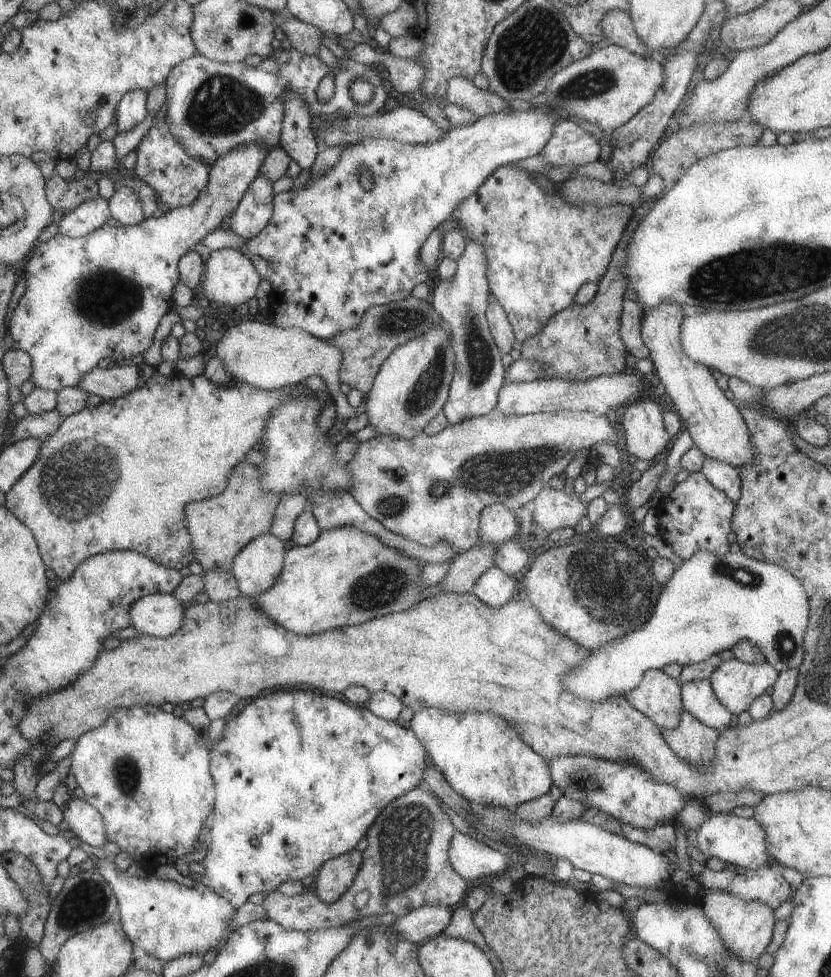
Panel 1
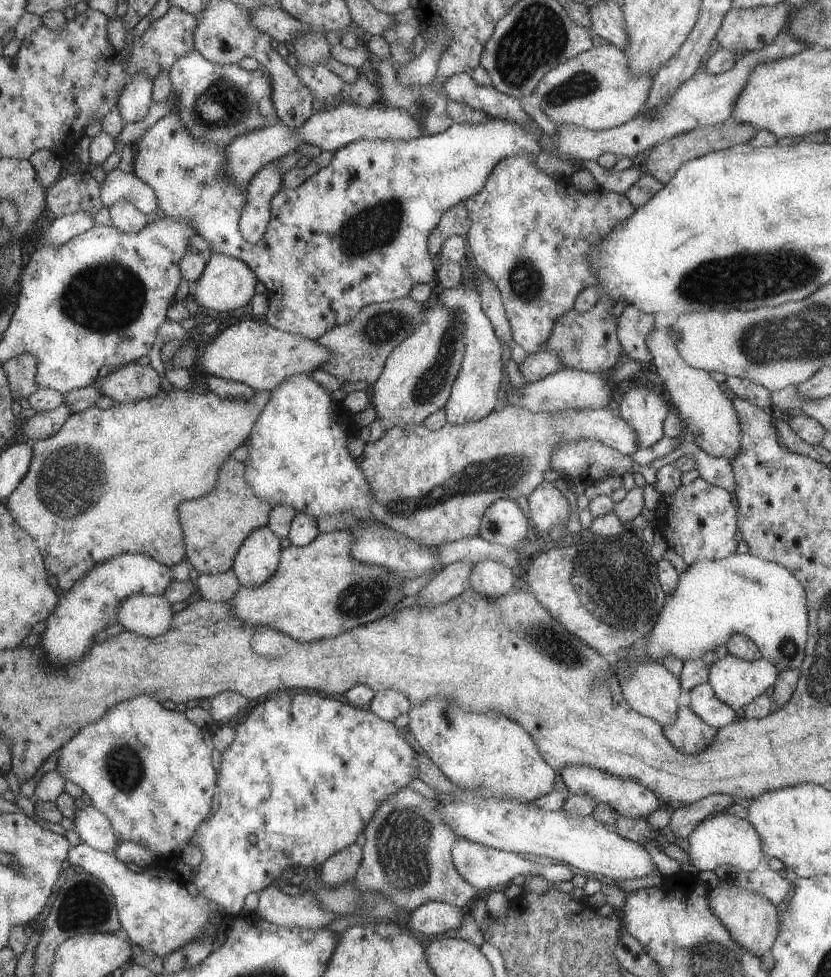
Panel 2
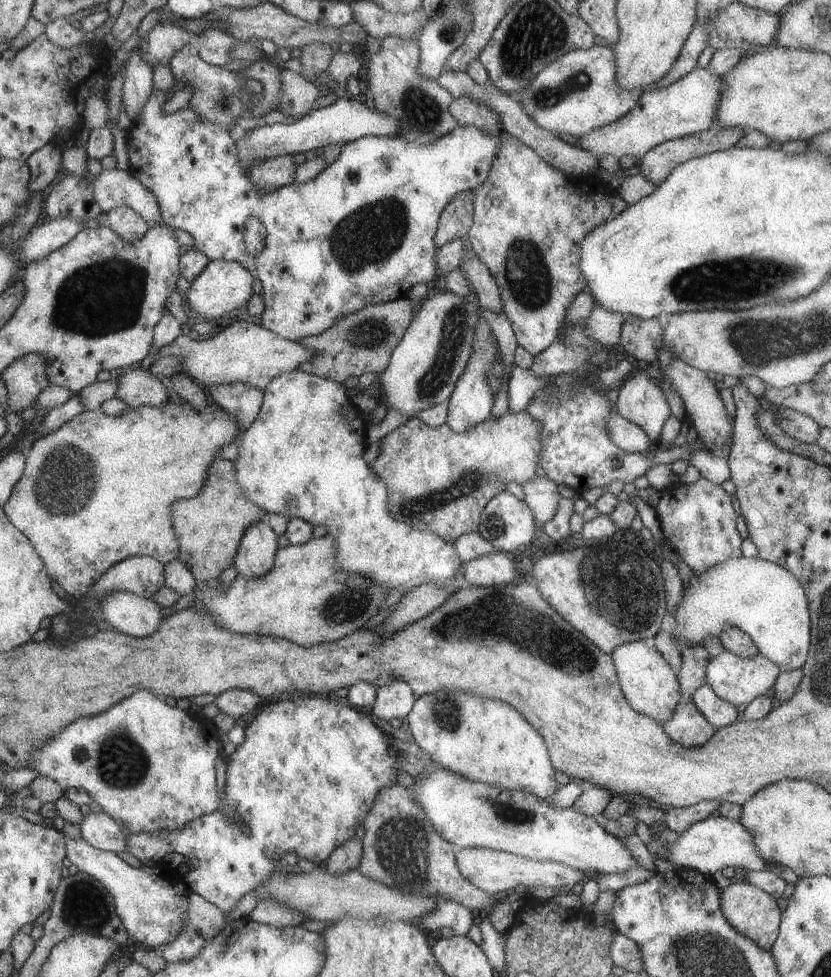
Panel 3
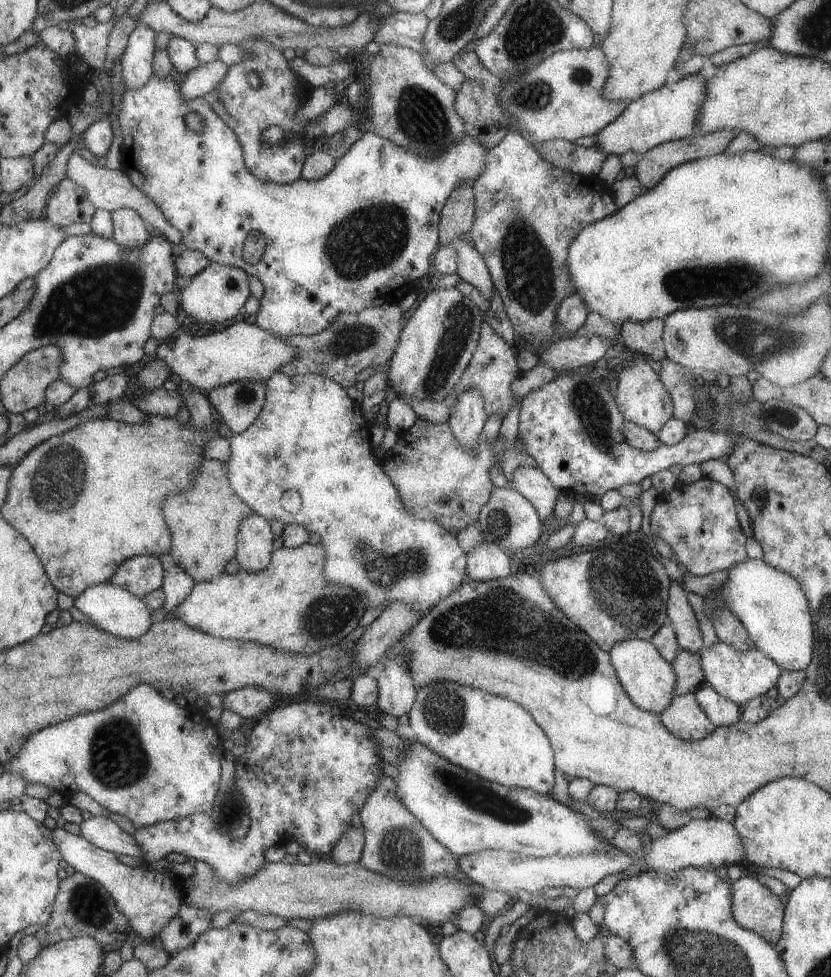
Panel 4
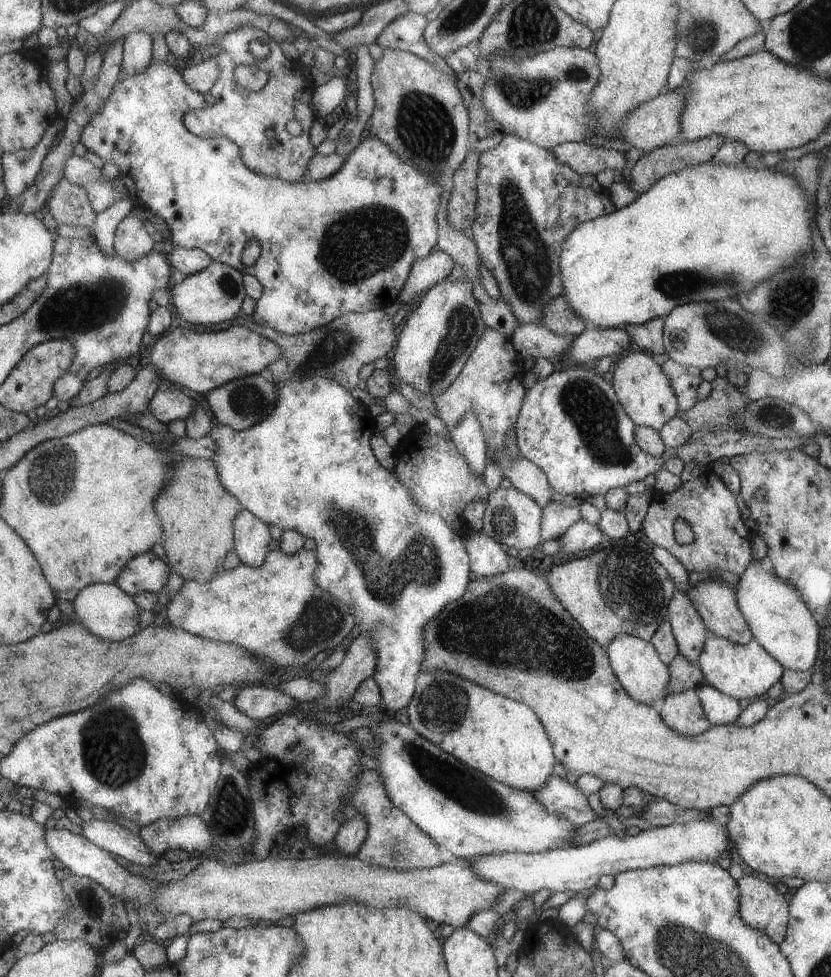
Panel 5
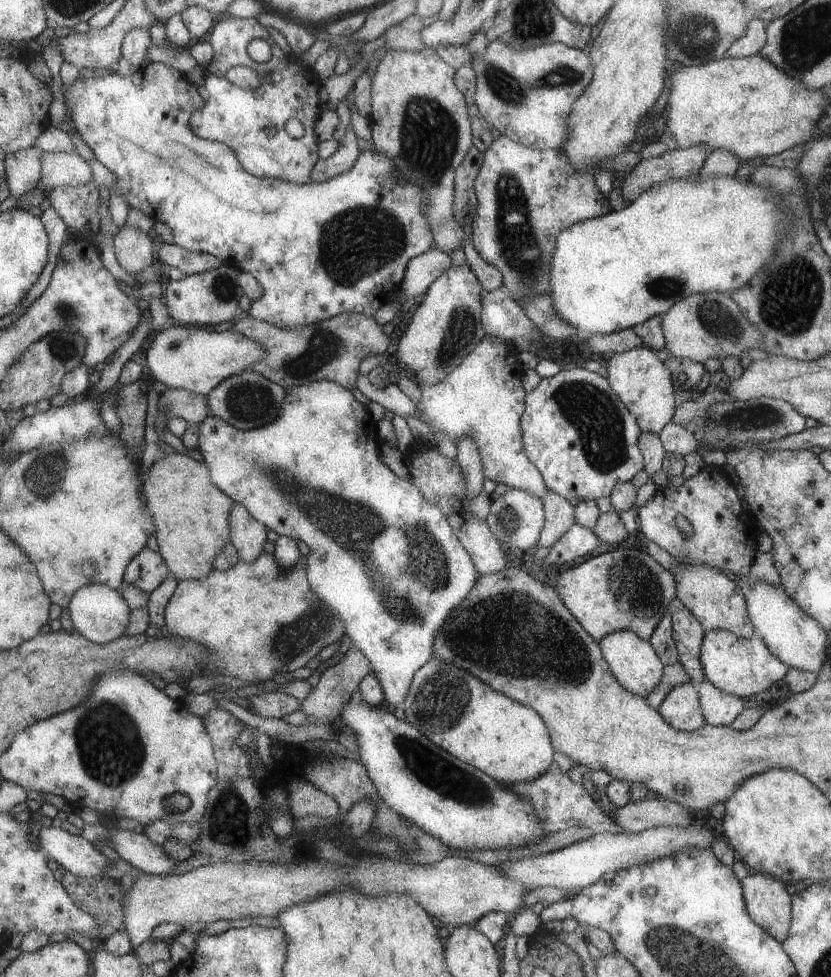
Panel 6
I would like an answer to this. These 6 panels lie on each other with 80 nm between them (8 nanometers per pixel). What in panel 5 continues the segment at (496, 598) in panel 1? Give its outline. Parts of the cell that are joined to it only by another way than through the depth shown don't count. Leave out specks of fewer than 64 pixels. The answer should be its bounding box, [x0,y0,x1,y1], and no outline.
[464,530,507,577]

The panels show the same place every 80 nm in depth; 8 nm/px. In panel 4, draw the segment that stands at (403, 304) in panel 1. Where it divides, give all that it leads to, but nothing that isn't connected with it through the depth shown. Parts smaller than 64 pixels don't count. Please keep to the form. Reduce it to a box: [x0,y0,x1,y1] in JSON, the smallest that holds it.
[276,303,403,386]

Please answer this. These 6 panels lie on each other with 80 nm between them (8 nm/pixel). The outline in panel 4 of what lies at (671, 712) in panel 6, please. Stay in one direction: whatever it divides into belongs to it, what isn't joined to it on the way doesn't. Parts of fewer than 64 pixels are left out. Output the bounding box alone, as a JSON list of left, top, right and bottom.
[660,693,713,741]

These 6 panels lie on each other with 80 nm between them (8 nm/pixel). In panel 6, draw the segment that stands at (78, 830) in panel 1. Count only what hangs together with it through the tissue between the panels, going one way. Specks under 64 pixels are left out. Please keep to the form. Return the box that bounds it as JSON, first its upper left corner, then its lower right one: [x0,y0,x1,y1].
[81,822,175,876]

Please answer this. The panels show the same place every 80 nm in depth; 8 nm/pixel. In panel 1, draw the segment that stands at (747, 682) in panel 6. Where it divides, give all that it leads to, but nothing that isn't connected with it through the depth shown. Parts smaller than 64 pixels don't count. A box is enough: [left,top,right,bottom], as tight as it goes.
[708,658,778,715]

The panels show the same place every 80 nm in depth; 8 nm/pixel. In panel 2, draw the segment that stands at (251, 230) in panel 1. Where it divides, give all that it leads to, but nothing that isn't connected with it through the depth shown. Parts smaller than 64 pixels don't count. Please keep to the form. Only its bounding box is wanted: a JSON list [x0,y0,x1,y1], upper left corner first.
[239,160,285,244]

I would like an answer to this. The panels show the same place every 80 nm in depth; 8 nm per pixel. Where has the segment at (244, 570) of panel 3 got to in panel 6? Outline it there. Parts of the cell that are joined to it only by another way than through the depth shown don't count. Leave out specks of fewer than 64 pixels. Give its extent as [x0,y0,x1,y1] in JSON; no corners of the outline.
[229,504,265,563]

